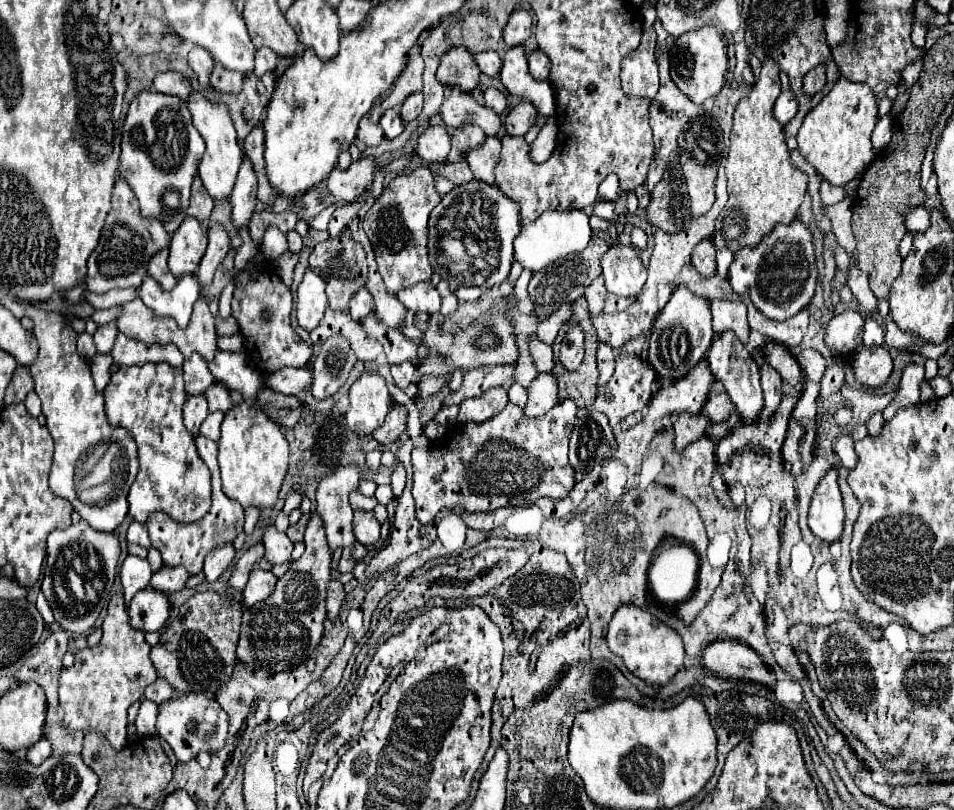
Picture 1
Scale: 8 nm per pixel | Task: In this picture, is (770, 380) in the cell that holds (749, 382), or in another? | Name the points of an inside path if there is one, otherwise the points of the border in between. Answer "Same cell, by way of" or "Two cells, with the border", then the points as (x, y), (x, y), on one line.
Two cells, with the border (758, 421), (760, 415), (762, 414), (764, 406), (764, 396), (762, 393), (762, 386), (760, 383), (760, 364)

